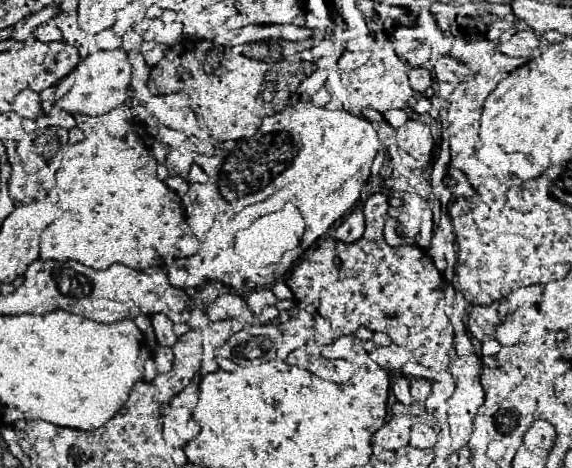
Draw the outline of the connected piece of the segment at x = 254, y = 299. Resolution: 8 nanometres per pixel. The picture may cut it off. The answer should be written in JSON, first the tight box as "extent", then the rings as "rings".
{"extent":[246,288,276,324],"rings":[[[258,288],[258,290],[254,290],[252,294],[248,294],[246,302],[248,302],[250,310],[254,310],[254,324],[260,324],[260,322],[262,322],[262,320],[260,320],[262,310],[268,308],[268,306],[274,306],[274,304],[276,304],[276,296],[272,294],[270,288]]]}

